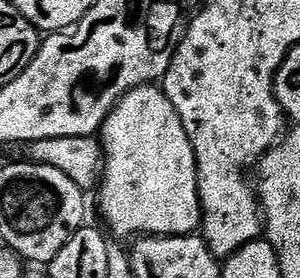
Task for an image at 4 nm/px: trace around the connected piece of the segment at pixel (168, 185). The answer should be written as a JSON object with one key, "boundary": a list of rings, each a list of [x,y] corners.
{"boundary":[[[142,84],[138,88],[133,88],[127,92],[125,98],[118,103],[108,114],[108,118],[102,124],[100,133],[100,143],[104,153],[104,163],[102,165],[102,178],[100,187],[97,189],[98,208],[102,211],[102,216],[106,219],[106,224],[118,236],[130,236],[129,238],[141,238],[143,236],[193,236],[202,226],[202,207],[200,206],[200,194],[198,193],[198,163],[196,154],[192,150],[192,142],[184,130],[184,122],[180,122],[180,114],[176,114],[176,106],[168,102],[166,93],[161,87],[154,84]]]}

